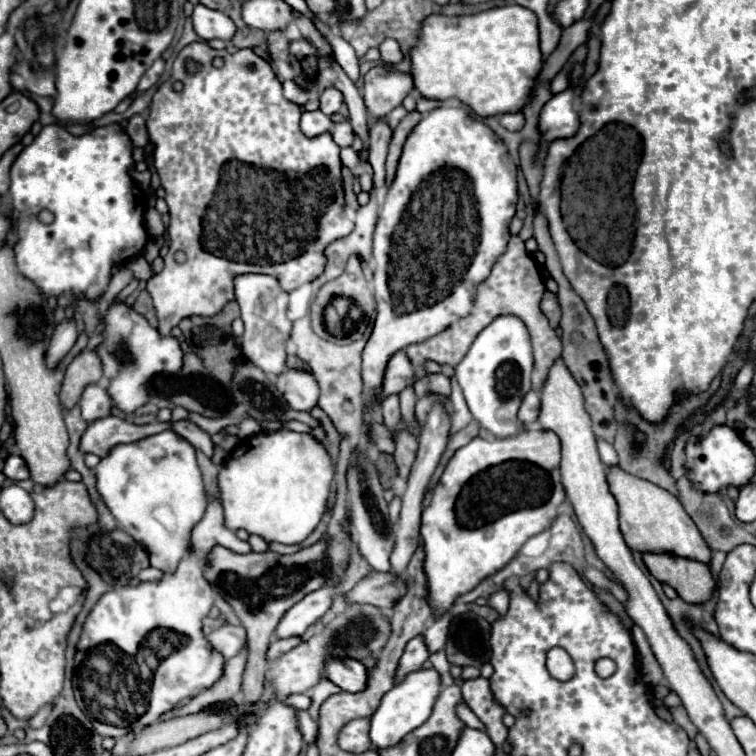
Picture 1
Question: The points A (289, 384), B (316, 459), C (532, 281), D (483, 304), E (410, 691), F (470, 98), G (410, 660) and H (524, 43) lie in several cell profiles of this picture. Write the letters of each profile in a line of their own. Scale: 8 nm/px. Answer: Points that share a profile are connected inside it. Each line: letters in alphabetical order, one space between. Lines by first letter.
A
B
C D
E
F H
G

